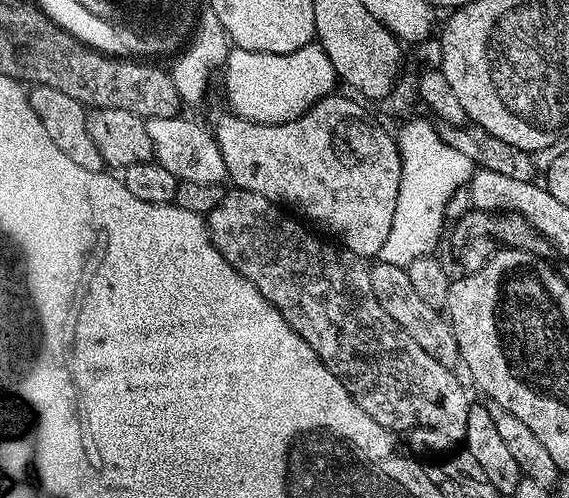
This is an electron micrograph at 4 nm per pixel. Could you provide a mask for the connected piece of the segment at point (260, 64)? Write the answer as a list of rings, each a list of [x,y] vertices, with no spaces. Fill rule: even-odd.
[[[319,44],[297,48],[297,52],[288,54],[257,52],[257,56],[247,56],[247,50],[243,50],[243,66],[247,66],[247,78],[253,78],[253,94],[259,94],[261,122],[265,124],[300,118],[313,104],[336,89],[334,66]]]

